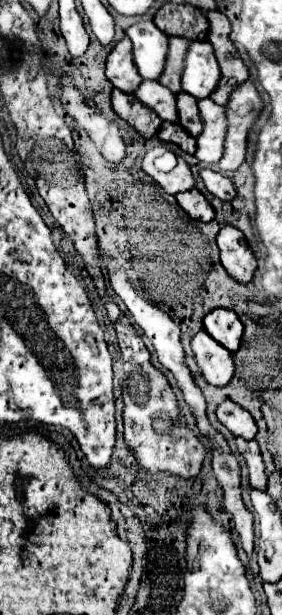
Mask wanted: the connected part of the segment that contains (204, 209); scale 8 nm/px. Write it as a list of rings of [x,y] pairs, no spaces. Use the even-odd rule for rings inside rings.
[[[191,189],[187,193],[179,193],[177,201],[187,211],[187,215],[193,219],[199,219],[199,221],[213,221],[215,219],[215,209],[209,205],[209,201],[197,189]]]

